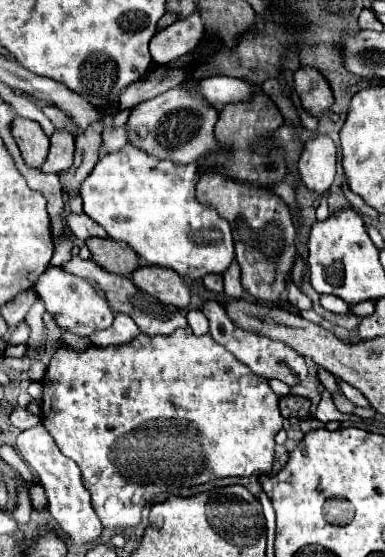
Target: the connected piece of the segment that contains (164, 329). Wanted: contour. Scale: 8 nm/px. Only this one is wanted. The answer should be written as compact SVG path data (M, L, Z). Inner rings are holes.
M73 257L73 263L69 263L69 267L65 267L65 271L73 273L73 275L79 275L79 277L87 277L87 279L91 277L91 279L103 289L103 293L105 293L105 297L107 297L107 301L109 301L109 305L111 305L113 311L119 311L119 313L129 315L135 323L157 323L157 335L169 335L169 333L173 333L173 331L179 329L179 327L187 327L185 315L183 315L177 307L165 305L165 303L161 303L161 301L159 301L157 297L153 297L153 295L145 295L141 289L137 289L137 287L133 285L133 281L131 281L129 277L113 275L113 273L101 269L101 267L99 267L97 263L93 263L91 259L89 259L89 261L83 261L83 259L79 259L79 257Z

